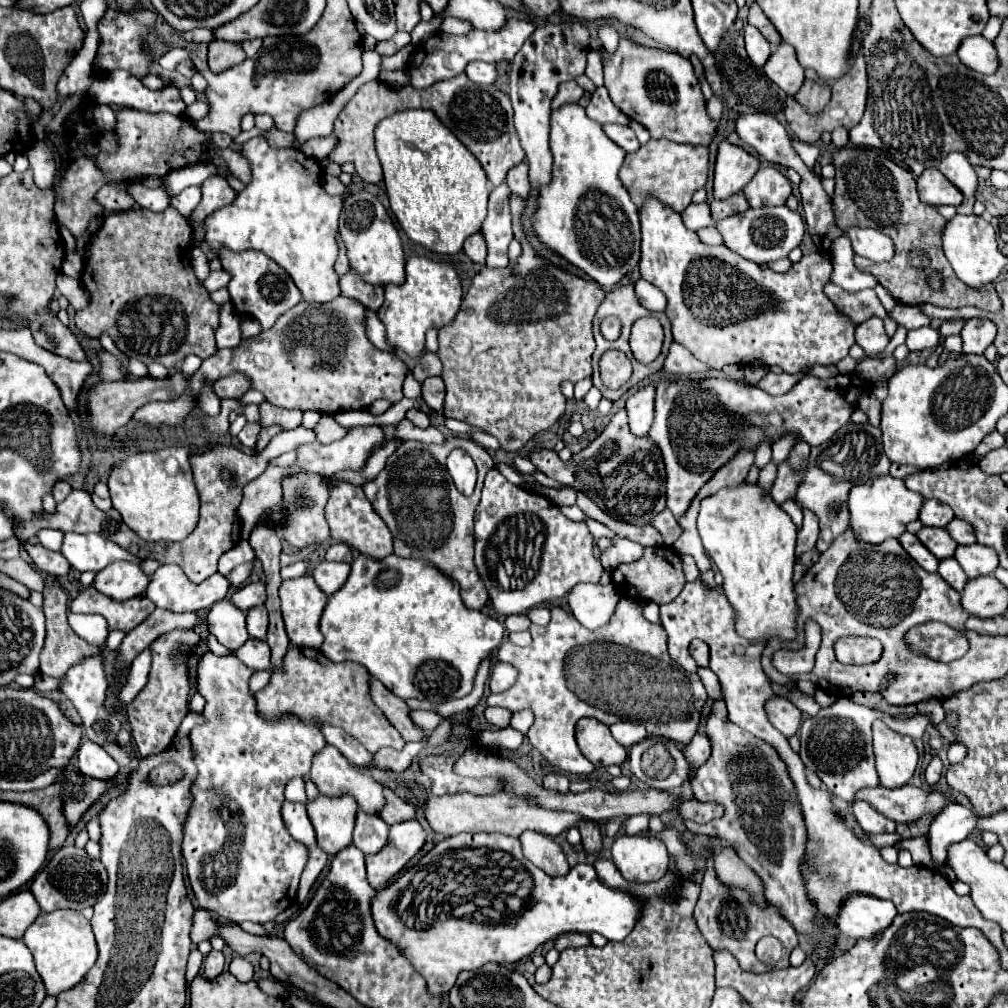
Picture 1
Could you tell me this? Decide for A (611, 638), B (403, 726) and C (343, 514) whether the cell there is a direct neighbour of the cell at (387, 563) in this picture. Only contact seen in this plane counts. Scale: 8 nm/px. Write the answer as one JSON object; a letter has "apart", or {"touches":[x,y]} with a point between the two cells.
{"A":{"touches":[500,644]},"B":{"touches":[387,687]},"C":{"touches":[376,559]}}

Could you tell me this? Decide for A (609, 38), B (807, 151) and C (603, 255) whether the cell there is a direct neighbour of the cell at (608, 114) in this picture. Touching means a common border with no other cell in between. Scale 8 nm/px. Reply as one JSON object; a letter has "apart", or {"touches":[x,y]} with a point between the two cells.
{"A":"apart","B":"apart","C":{"touches":[592,119]}}

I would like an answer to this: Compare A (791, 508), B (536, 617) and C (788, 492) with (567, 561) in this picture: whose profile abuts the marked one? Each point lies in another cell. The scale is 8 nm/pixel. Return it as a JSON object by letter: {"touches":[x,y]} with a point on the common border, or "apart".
{"A":"apart","B":{"touches":[536,606]},"C":"apart"}

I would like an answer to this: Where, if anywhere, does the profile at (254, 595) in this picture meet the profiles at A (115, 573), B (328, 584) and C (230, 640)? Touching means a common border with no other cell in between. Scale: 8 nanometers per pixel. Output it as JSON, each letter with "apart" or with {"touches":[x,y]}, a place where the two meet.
{"A":"apart","B":"apart","C":{"touches":[236,606]}}

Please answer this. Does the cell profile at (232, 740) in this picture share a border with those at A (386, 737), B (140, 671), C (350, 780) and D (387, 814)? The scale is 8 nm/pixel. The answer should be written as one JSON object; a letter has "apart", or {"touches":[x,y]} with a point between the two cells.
{"A":{"touches":[263,716]},"B":"apart","C":{"touches":[314,756]},"D":"apart"}

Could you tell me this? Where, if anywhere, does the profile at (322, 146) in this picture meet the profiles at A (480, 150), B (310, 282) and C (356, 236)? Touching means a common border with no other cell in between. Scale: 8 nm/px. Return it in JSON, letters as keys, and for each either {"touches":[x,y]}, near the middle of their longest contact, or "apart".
{"A":{"touches":[337,144]},"B":{"touches":[307,155]},"C":"apart"}

